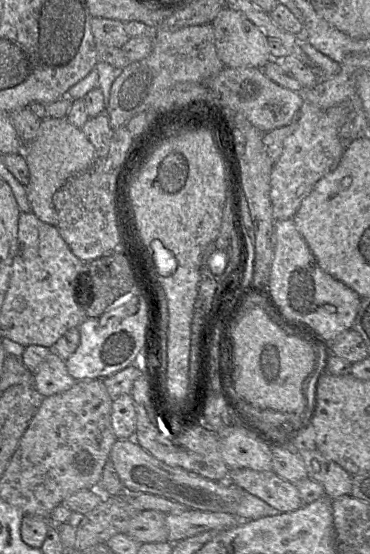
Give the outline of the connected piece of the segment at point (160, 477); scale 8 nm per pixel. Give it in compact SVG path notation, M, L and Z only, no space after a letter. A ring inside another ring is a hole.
M133 439L116 440L109 460L128 493L152 494L183 504L189 509L235 514L242 492L245 492L231 482L212 481L183 468L169 466L153 457Z

